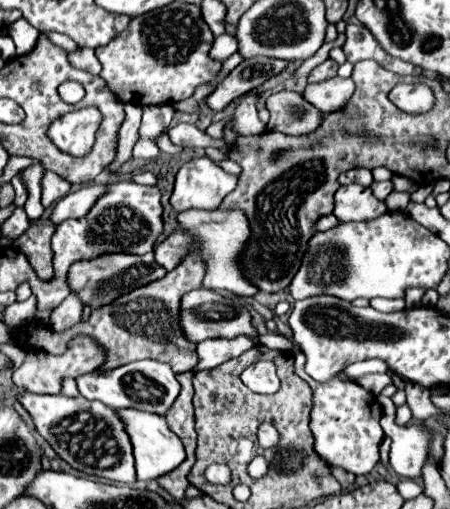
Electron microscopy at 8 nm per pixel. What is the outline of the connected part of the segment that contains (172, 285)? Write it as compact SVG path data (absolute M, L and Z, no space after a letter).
M193 252L175 270L167 272L165 278L155 280L137 290L131 290L129 294L123 294L121 298L113 300L107 306L95 308L87 320L81 320L73 328L55 332L49 326L29 324L29 334L23 336L17 334L17 344L25 350L47 350L49 354L63 354L69 338L73 338L75 334L87 334L97 342L101 342L101 346L105 346L107 350L107 362L103 370L117 368L135 360L153 358L169 364L175 374L189 372L197 364L197 356L195 346L189 346L189 342L181 338L181 330L177 330L177 306L185 292L191 292L201 286L203 276L205 276L205 264L201 262L199 254Z

